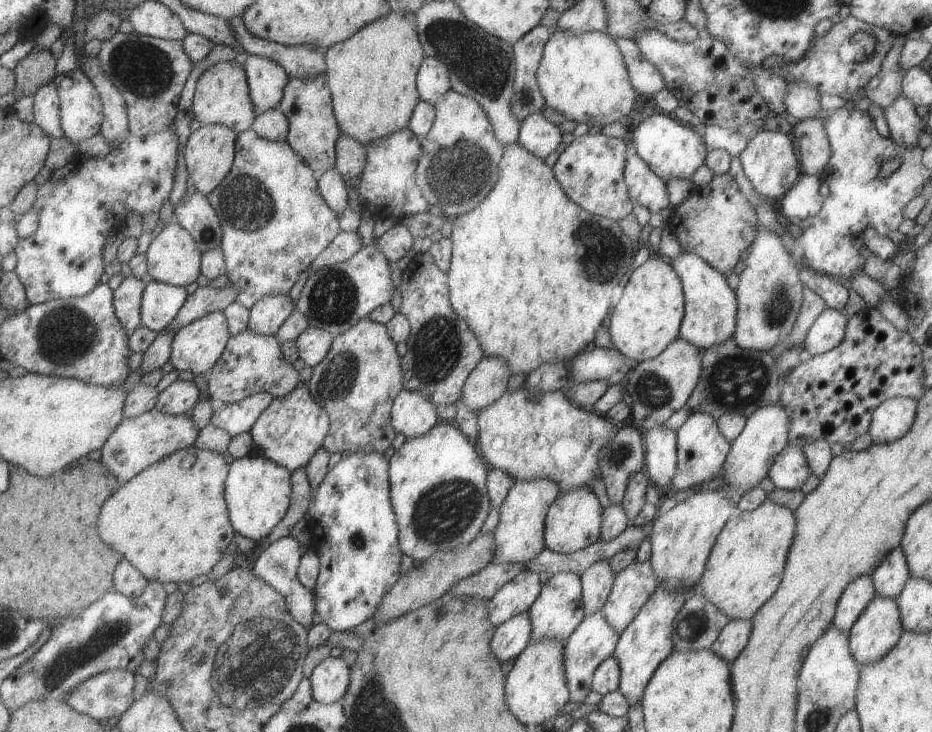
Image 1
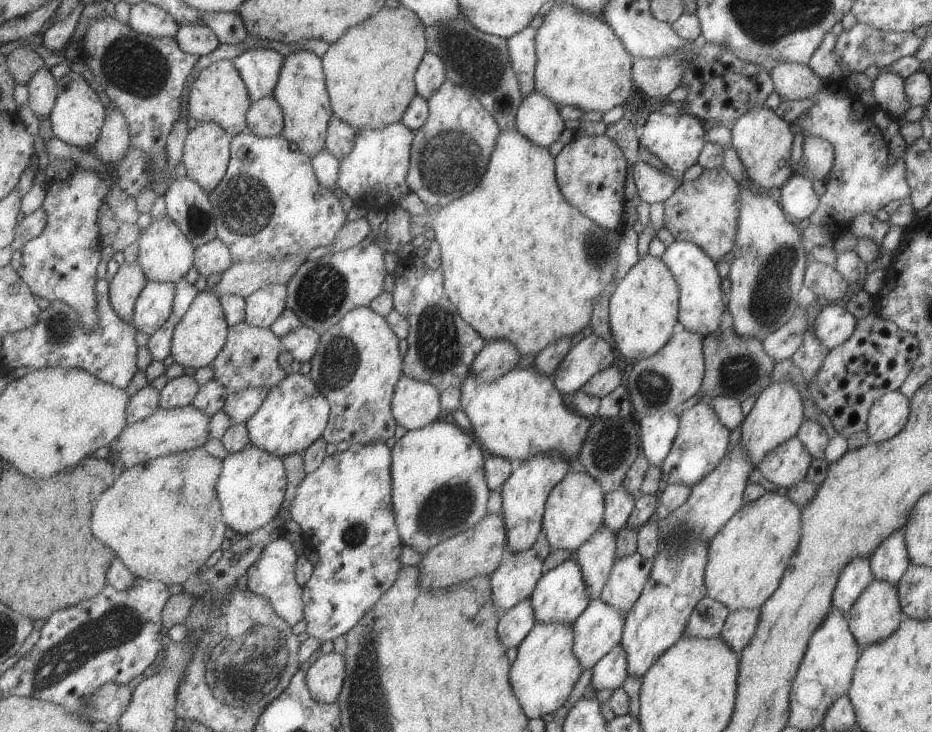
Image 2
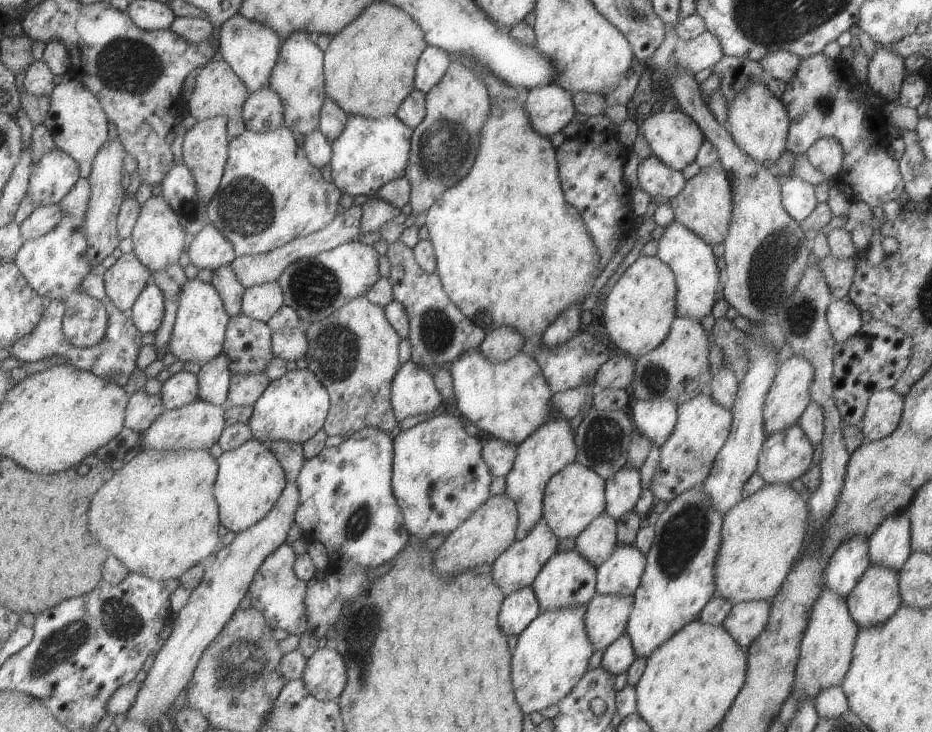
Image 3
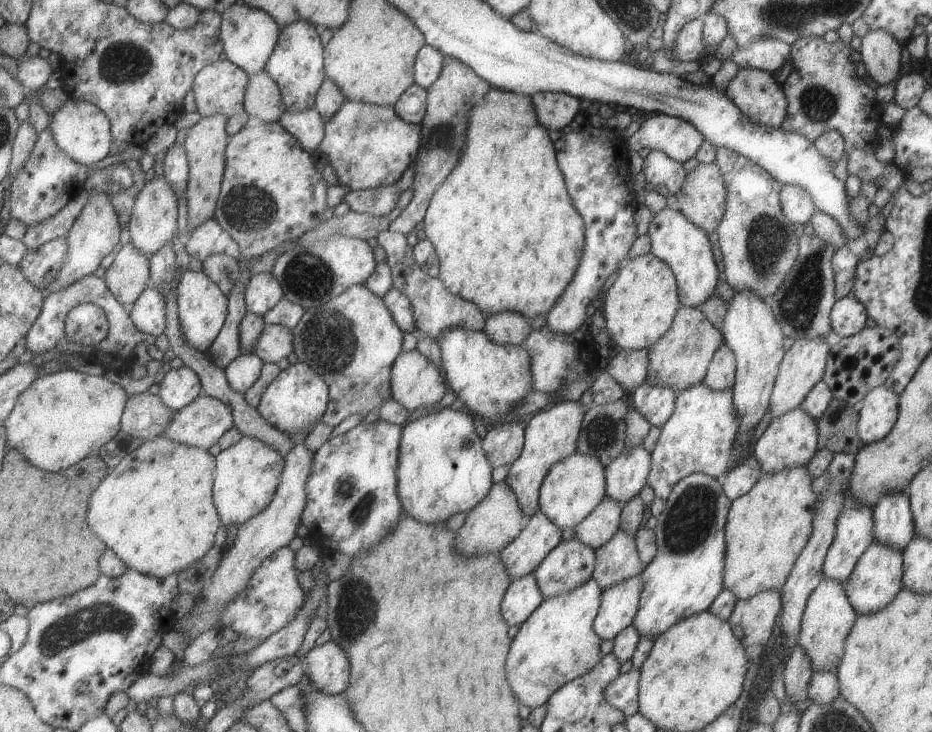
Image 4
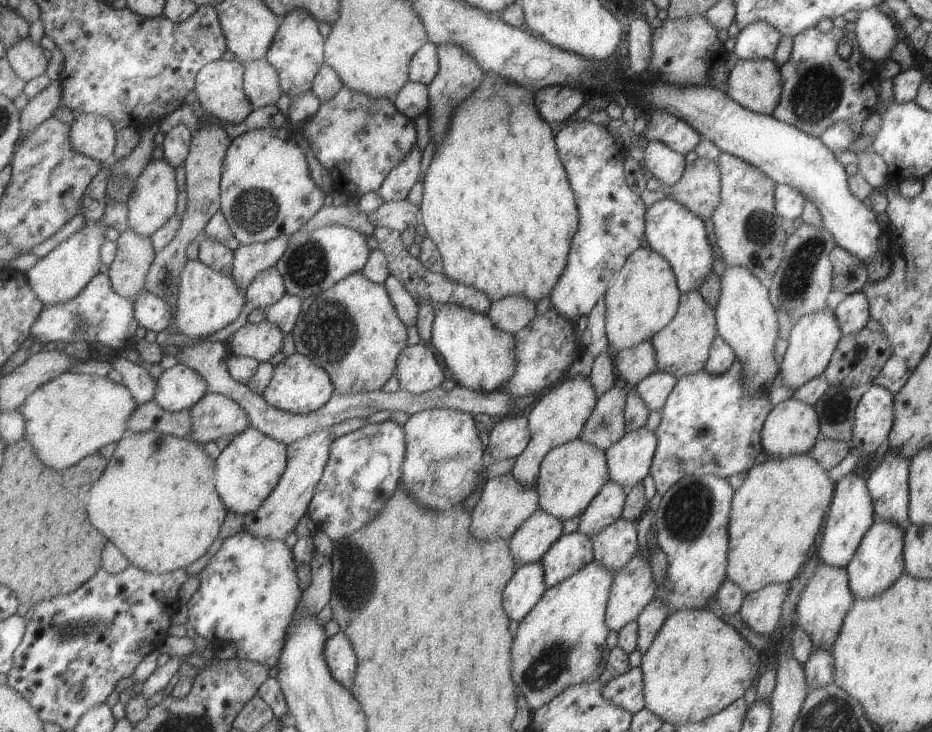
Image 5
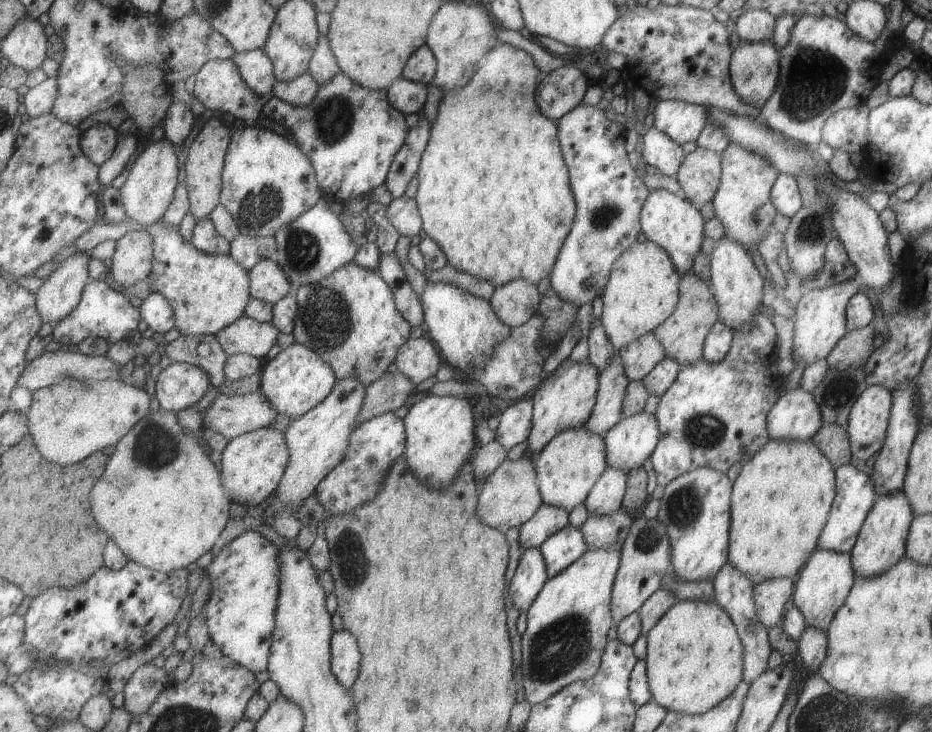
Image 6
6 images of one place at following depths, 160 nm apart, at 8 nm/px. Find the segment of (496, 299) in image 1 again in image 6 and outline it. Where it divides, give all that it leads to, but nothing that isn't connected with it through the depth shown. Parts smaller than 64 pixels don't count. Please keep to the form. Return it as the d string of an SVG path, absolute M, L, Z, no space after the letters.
M499 42L495 48L491 48L483 56L482 63L469 76L469 82L465 82L465 86L442 91L437 114L430 129L429 140L422 151L417 168L416 176L419 184L414 200L417 204L423 231L428 238L437 242L445 254L447 263L455 270L461 270L461 272L471 274L476 278L483 278L483 280L491 282L495 288L503 286L505 282L509 282L513 278L523 278L526 282L531 282L536 286L539 280L549 277L553 262L557 258L557 252L559 252L565 236L569 234L575 217L575 202L569 186L568 171L565 162L563 162L557 139L557 124L541 114L536 104L538 82L538 69L534 66L532 56L521 48Z

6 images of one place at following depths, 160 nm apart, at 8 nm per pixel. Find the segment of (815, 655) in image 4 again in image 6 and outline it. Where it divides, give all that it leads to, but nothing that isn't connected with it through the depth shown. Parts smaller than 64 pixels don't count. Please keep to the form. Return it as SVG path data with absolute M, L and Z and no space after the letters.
M816 548L795 578L790 602L801 612L806 626L823 630L826 634L833 614L841 608L841 604L849 594L854 577L850 554Z

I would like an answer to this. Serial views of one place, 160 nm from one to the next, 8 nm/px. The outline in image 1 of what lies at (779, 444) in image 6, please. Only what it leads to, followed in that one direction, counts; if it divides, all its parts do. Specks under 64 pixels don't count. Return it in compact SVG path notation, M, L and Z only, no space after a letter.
M763 501L755 510L740 511L721 527L705 561L698 588L700 593L729 620L750 619L777 590L784 571L795 519L791 509Z

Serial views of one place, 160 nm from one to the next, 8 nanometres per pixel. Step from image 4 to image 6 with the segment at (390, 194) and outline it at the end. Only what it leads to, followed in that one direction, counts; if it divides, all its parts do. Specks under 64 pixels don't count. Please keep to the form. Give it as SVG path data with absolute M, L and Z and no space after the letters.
M423 109L418 115L416 126L407 130L404 144L395 154L384 181L392 198L403 196L407 184L417 173L422 151L429 140L429 122L423 114Z

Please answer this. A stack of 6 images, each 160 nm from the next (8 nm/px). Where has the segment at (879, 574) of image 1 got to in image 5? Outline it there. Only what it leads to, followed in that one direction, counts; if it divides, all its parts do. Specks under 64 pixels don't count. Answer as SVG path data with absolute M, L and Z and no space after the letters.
M885 452L866 480L874 516L901 526L901 530L911 524L907 516L909 461L901 454Z

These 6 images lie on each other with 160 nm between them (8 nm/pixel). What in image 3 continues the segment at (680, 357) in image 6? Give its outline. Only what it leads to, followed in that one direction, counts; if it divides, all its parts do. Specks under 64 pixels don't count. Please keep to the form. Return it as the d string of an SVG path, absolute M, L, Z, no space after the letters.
M675 316L665 340L647 354L636 359L635 368L633 368L633 382L631 382L633 396L637 400L651 400L651 398L660 397L675 402L677 406L702 393L711 378L708 337L709 335L707 336L699 322L691 318Z

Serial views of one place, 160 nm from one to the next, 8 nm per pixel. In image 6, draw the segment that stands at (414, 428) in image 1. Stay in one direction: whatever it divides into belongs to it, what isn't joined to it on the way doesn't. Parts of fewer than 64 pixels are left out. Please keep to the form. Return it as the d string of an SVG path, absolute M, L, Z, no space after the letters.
M421 338L403 342L397 350L394 363L399 373L409 378L416 386L435 376L442 361L433 344L426 338Z

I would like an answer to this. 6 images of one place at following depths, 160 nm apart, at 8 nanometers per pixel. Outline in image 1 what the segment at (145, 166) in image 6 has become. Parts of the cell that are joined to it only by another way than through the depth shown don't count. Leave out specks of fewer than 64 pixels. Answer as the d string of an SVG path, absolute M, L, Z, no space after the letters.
M174 219L150 243L145 253L148 256L150 275L157 281L184 287L193 284L200 274L203 253L196 245L193 235Z

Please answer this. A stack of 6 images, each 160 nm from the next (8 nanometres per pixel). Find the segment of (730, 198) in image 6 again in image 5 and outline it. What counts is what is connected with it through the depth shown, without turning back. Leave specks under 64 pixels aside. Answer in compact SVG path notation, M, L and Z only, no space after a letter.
M721 151L716 164L720 173L720 198L710 218L720 259L725 266L741 266L749 270L768 288L787 240L784 232L786 223L773 206L775 184L761 170L731 154Z

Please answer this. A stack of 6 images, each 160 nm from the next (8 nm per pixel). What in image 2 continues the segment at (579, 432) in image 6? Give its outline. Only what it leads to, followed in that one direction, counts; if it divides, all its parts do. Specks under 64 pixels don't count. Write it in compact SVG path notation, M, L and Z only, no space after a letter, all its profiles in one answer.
M569 471L548 494L542 516L542 529L551 550L575 552L602 525L604 494L600 484L587 473Z

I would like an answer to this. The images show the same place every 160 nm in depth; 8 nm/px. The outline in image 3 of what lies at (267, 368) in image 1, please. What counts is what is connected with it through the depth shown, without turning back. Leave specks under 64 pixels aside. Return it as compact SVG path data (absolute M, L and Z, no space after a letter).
M241 313L231 318L224 333L223 350L229 362L229 371L233 374L257 374L265 370L265 364L273 358L271 354L271 331L265 322L252 320Z

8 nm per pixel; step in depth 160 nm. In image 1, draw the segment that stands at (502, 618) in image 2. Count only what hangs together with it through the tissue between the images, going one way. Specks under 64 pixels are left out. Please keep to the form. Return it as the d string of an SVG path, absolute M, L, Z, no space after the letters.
M527 611L513 615L509 620L498 624L489 641L490 651L500 664L515 659L530 643L530 620Z

